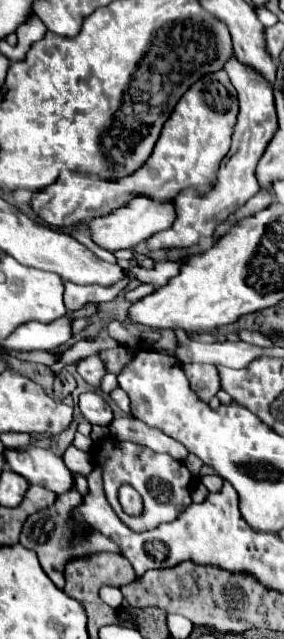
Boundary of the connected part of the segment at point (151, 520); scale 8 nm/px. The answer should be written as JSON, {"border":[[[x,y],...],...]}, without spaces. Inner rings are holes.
{"border":[[[105,440],[95,444],[95,460],[103,466],[103,484],[109,504],[113,506],[115,514],[123,520],[123,524],[127,524],[133,532],[145,532],[155,528],[157,524],[171,522],[191,504],[189,488],[193,482],[193,474],[187,470],[183,462],[171,458],[169,454],[157,454],[139,444],[129,444],[129,442],[115,444],[115,440]],[[123,482],[129,482],[143,496],[145,508],[141,516],[129,516],[123,512],[117,498],[117,490]]]}

